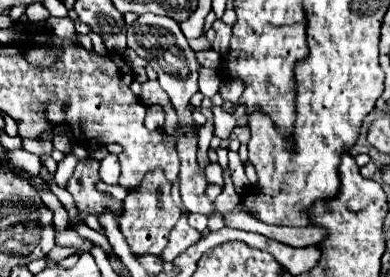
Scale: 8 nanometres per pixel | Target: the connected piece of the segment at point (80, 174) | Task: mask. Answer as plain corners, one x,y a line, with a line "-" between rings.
94,158
78,160
72,176
66,182
66,190
72,194
76,210
78,210
76,222
80,224
84,224
90,214
100,216
104,212
112,212
118,218
120,212
124,212
122,200
110,198
104,192
96,190
96,184
100,182
98,168
100,168
100,162

